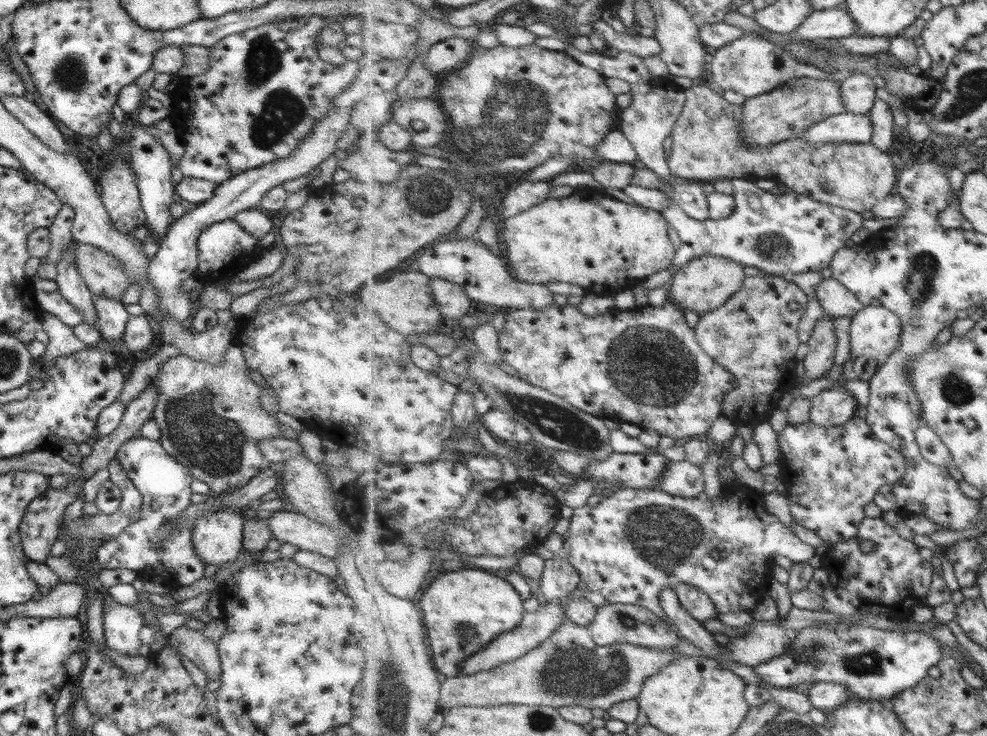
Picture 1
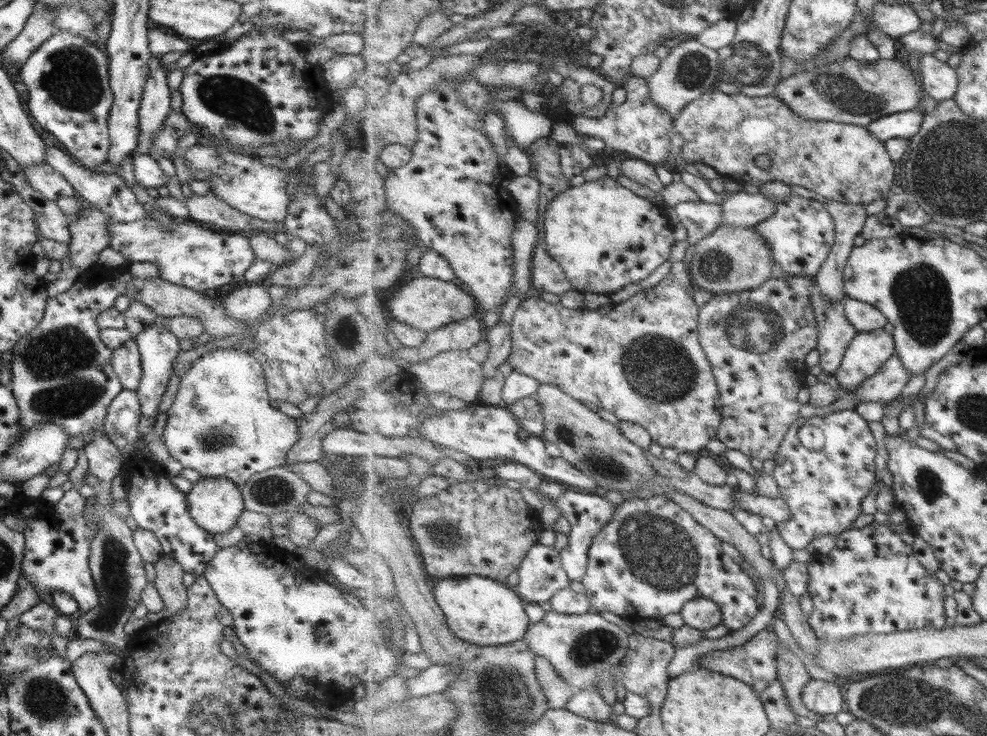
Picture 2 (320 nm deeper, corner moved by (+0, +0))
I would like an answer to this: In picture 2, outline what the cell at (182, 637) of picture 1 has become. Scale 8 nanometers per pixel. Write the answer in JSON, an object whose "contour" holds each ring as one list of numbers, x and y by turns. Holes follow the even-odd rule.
{"contour":[[165,556,154,563,155,579,153,584,157,594,163,602,163,610,167,612,168,620,173,614,181,612,187,602,186,587,181,583,183,570,181,566,171,558]]}

